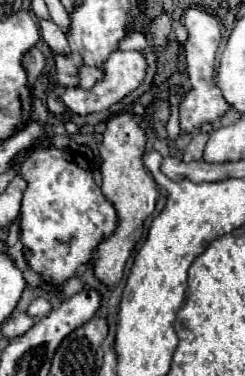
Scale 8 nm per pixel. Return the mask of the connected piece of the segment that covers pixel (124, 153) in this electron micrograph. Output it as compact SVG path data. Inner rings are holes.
M123 113L123 115L115 115L113 119L109 119L107 129L103 133L103 141L99 145L99 155L103 161L101 191L107 197L107 201L113 203L117 211L117 227L113 235L105 237L97 245L95 259L93 259L93 275L101 283L105 283L109 289L115 289L115 285L121 281L125 261L129 259L135 243L139 241L143 233L143 223L155 211L155 203L159 195L157 183L147 173L141 161L143 153L145 153L145 131L139 127L139 117L133 113Z

